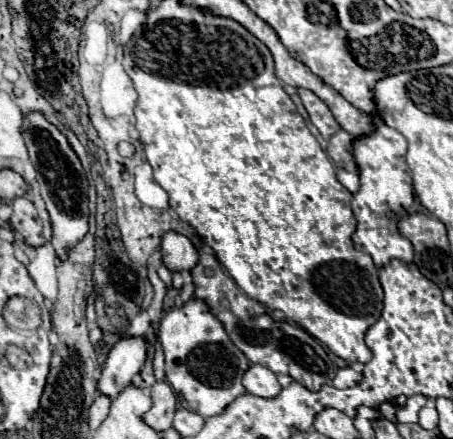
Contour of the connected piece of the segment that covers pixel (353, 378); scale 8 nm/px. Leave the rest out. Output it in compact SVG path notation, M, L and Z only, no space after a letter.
M351 366L347 368L339 368L335 378L333 378L333 386L335 388L351 388L361 380L361 372L355 372Z

